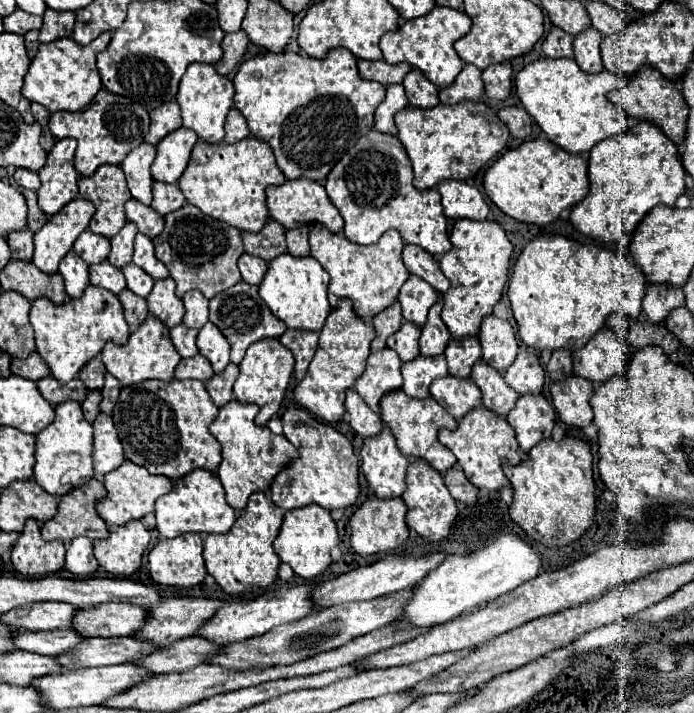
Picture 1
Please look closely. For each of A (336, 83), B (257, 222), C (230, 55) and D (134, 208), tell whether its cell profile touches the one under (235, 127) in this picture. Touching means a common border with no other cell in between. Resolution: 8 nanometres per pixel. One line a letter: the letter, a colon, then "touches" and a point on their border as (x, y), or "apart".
A: touches (244, 118)
B: touches (236, 142)
C: apart
D: apart

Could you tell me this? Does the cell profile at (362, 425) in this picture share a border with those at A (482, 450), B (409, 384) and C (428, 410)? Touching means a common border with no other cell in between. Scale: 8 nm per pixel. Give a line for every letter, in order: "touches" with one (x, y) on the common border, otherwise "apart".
A: apart
B: apart
C: touches (381, 419)

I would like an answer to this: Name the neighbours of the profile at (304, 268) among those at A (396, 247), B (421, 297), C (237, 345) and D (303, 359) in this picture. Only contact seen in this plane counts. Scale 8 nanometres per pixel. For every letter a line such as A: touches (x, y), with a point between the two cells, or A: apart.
A: touches (328, 276)
B: apart
C: touches (270, 309)
D: touches (303, 330)

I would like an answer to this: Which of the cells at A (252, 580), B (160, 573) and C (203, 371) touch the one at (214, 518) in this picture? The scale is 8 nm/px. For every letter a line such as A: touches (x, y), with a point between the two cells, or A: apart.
A: touches (228, 531)
B: touches (180, 535)
C: apart

